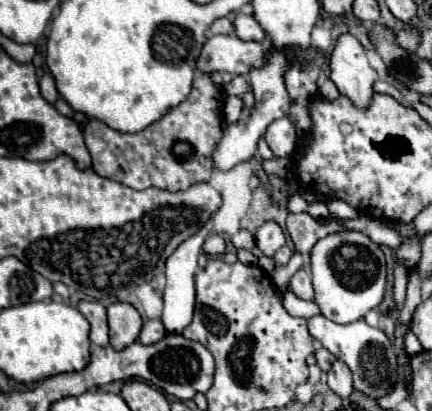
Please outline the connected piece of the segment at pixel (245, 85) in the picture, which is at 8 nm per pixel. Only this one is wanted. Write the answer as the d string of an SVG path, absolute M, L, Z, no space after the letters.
M238 75L238 77L234 77L230 83L226 83L224 85L224 91L226 91L226 95L238 95L238 97L242 97L246 91L250 91L252 87L250 87L250 83L246 81L246 77L242 77L242 75Z

